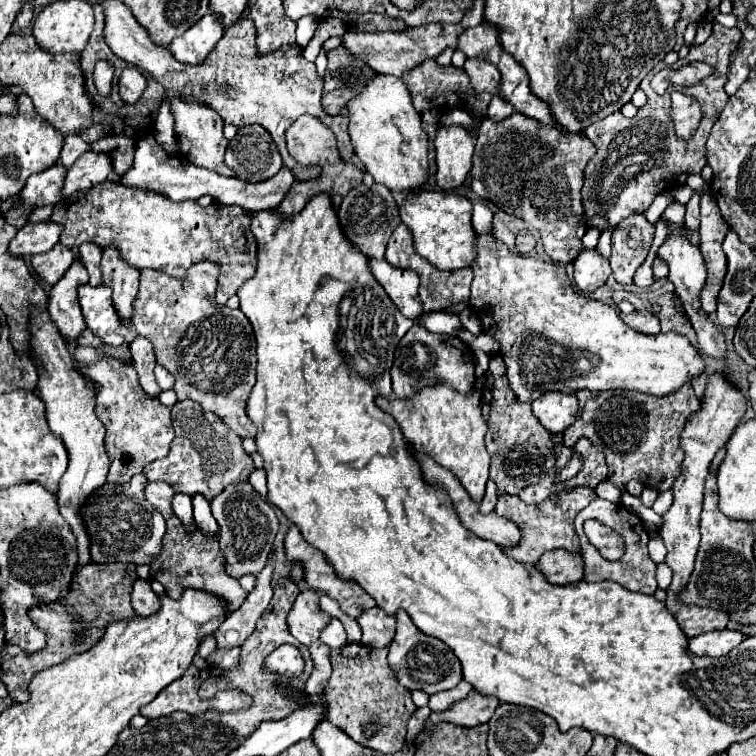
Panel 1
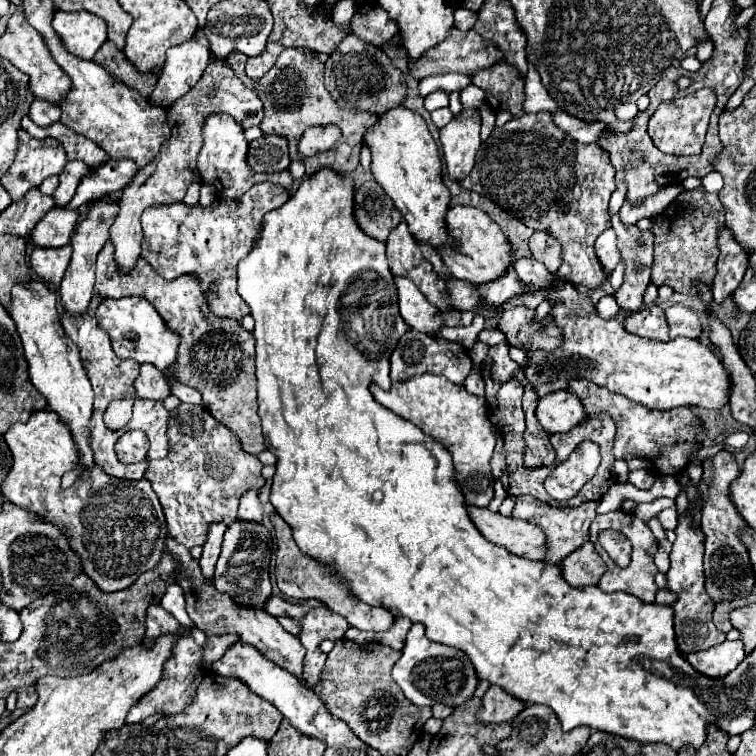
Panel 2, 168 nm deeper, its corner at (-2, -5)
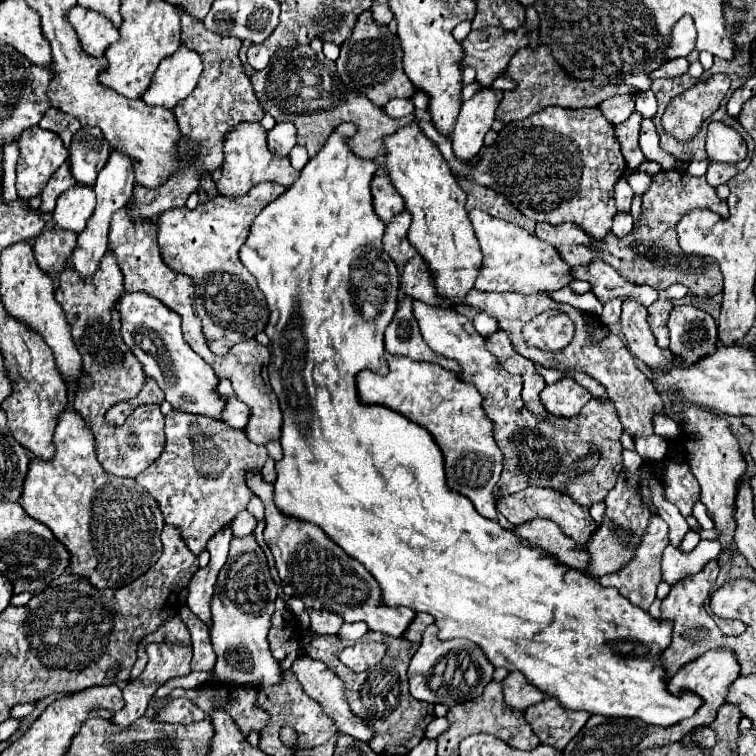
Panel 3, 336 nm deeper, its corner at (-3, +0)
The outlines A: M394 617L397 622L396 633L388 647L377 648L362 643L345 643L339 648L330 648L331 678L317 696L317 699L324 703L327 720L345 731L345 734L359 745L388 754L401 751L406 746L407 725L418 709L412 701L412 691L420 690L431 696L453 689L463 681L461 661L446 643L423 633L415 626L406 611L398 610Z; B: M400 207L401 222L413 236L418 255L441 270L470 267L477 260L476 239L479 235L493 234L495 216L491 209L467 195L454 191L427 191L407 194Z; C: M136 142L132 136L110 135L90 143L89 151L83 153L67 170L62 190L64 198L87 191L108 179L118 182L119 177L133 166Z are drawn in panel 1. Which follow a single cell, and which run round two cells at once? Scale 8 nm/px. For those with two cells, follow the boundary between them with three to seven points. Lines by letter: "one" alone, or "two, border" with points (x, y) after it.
A: two, border (388, 647), (388, 665), (393, 671), (395, 678), (410, 692)
B: two, border (470, 199), (469, 201), (472, 205), (472, 216), (470, 218), (472, 228), (478, 235)
C: two, border (89, 151), (102, 151), (109, 155), (111, 161), (109, 178)

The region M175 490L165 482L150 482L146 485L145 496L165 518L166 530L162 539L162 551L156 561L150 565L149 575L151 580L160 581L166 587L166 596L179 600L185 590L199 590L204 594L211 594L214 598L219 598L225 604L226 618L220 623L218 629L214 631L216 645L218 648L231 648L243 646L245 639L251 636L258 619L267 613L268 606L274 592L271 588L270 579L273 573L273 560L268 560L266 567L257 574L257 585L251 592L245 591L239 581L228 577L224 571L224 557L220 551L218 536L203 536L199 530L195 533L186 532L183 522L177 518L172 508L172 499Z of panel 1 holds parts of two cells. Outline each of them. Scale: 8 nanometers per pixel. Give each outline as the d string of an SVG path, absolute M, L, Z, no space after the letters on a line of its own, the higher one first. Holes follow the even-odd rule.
M150 482L146 485L145 496L165 518L166 530L162 539L162 551L156 561L150 565L151 580L160 581L166 587L166 596L179 600L185 590L199 590L204 594L211 594L225 604L226 615L238 611L246 602L248 592L239 581L228 577L224 571L224 557L220 551L218 536L203 536L199 530L195 533L186 532L183 522L177 518L172 508L175 490L165 482Z
M268 560L266 567L257 574L257 585L248 593L246 602L238 611L228 614L223 623L220 623L218 629L214 631L213 637L218 648L243 646L245 639L248 639L255 629L258 619L267 613L274 596L274 589L270 584L273 565L273 560Z

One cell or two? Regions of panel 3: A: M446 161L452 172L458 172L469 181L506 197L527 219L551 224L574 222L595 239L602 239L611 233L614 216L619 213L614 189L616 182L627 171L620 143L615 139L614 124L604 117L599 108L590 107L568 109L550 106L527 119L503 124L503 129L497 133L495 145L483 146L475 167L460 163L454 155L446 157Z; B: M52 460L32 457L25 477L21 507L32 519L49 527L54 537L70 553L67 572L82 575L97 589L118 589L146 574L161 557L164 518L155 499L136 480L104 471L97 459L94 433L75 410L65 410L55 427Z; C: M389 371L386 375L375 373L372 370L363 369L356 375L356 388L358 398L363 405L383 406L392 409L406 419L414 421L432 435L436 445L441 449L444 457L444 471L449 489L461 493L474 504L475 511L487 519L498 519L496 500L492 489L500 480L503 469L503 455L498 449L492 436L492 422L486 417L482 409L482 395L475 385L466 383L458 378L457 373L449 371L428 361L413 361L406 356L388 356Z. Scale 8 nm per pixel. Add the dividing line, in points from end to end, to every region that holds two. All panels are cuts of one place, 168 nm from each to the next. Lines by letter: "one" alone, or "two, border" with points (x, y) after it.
A: one
B: one
C: one

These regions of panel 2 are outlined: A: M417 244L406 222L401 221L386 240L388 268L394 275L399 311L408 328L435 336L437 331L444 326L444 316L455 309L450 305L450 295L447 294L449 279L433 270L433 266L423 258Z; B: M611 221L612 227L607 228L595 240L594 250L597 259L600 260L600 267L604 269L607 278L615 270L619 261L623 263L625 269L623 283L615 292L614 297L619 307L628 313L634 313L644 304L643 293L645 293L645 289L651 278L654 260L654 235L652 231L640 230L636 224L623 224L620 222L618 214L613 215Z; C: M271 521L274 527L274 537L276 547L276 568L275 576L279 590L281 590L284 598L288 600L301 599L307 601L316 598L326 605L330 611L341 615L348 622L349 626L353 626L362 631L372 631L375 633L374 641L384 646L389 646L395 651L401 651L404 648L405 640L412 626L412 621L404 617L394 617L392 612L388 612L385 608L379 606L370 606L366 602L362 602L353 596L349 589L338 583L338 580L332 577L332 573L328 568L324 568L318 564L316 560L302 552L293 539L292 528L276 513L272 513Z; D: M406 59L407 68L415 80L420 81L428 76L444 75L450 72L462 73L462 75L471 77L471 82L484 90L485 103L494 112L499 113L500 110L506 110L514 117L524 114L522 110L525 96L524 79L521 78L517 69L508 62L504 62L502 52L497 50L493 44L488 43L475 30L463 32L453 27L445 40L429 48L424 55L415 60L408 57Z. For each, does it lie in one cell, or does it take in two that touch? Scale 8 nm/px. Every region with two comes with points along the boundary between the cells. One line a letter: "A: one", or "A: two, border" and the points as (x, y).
A: two, border (394, 275), (402, 275), (409, 279), (443, 316)
B: two, border (612, 226), (615, 243), (620, 260)
C: two, border (394, 617), (391, 625), (386, 630), (375, 633)
D: two, border (503, 61), (496, 61), (488, 67), (481, 68), (471, 77)

